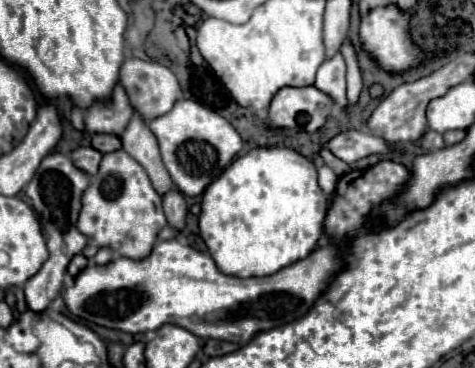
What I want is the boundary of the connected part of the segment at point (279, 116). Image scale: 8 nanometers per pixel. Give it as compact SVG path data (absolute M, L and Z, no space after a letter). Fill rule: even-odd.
M282 87L268 107L268 125L274 129L318 131L330 115L332 99L316 87Z

